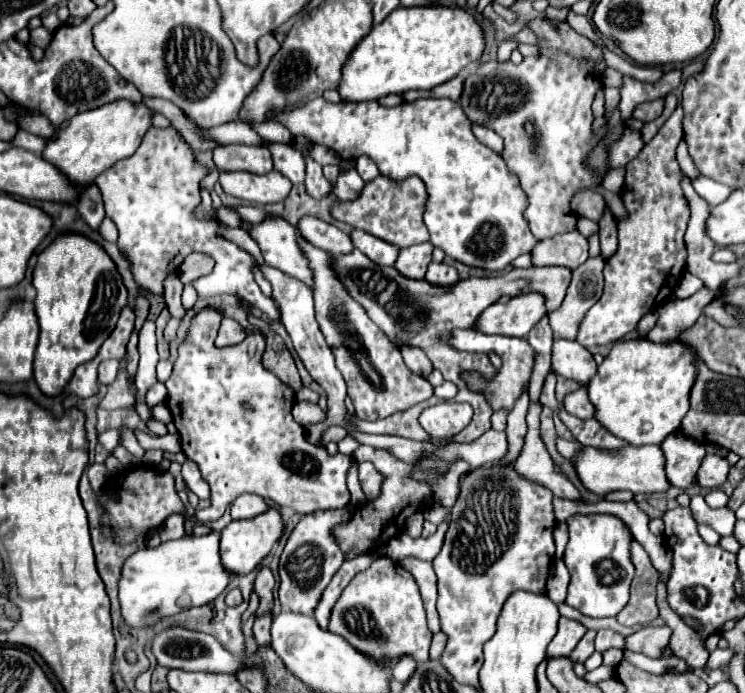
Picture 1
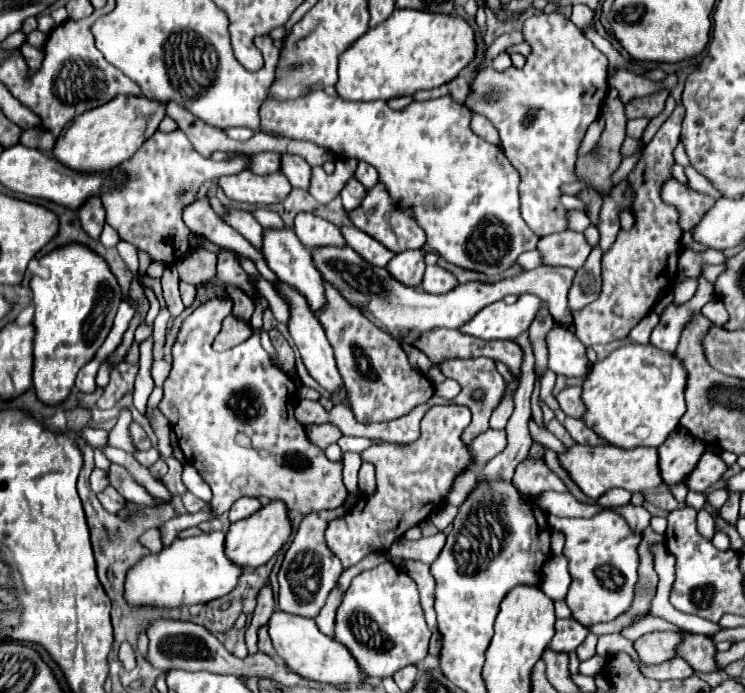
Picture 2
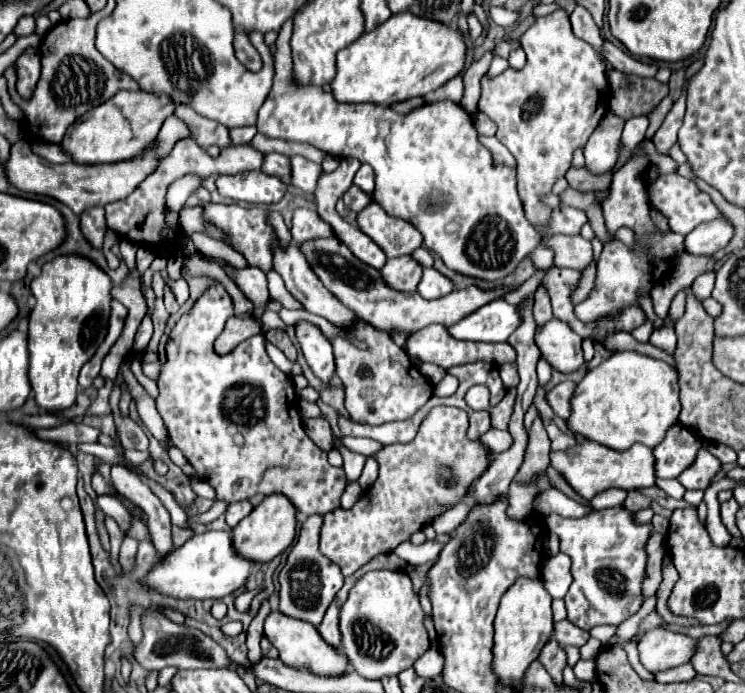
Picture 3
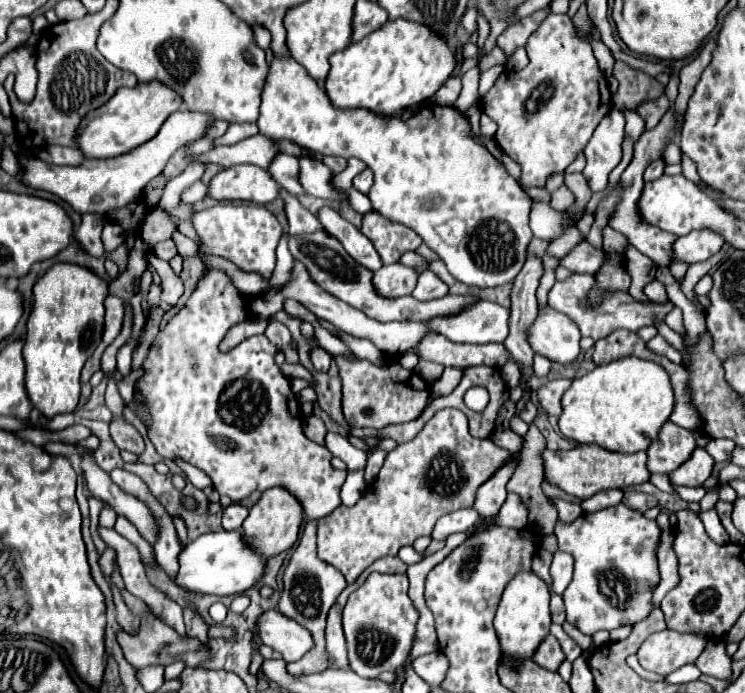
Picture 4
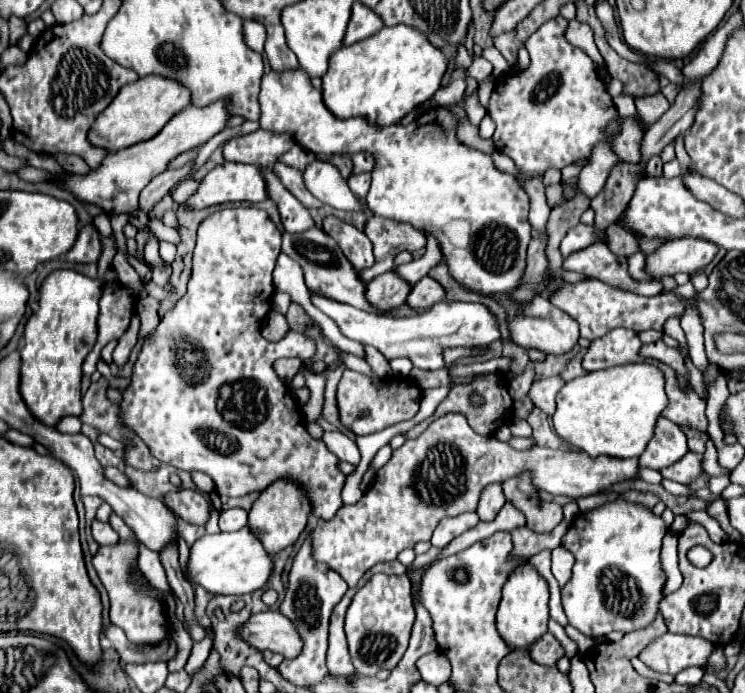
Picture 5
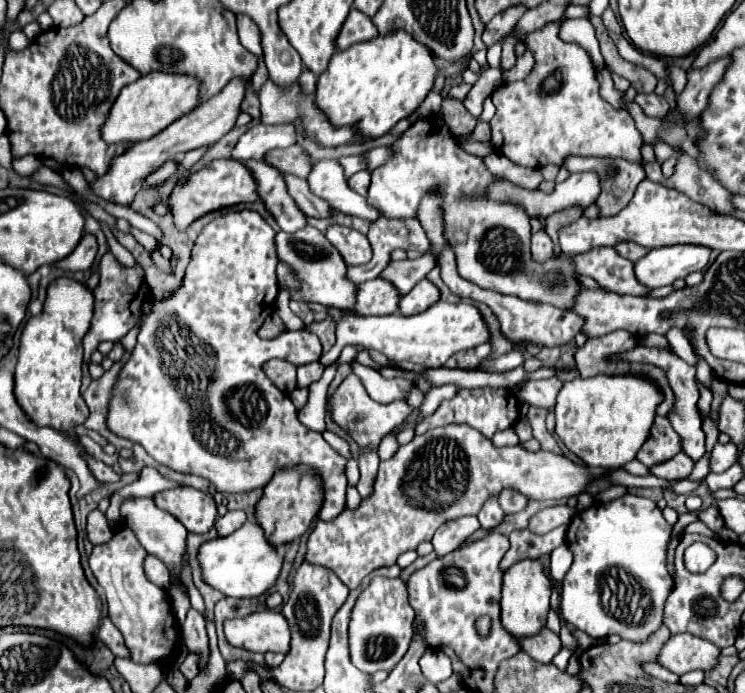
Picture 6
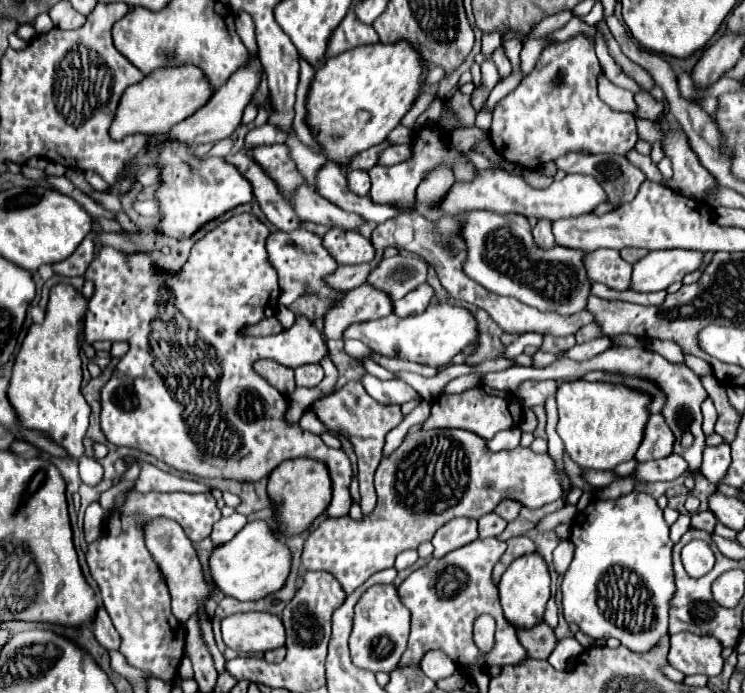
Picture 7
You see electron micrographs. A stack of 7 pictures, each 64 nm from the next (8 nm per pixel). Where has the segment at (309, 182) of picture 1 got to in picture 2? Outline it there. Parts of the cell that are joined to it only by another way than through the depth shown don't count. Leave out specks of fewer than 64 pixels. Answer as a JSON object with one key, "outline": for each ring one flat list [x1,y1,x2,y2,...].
{"outline":[[346,158,336,162,336,170,332,174,326,174,320,166,312,168,312,182,310,182,310,194,320,202,320,204,330,204,338,194,340,188,354,176,358,166,358,160]]}

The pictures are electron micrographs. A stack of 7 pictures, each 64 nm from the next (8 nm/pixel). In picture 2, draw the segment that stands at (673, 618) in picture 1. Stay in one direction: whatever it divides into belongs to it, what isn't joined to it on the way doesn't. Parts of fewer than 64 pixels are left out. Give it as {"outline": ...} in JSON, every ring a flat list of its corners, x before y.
{"outline":[[682,632,684,642,678,648,680,658,684,658,694,672,718,672,716,664,716,644,712,636,706,634,690,634]]}

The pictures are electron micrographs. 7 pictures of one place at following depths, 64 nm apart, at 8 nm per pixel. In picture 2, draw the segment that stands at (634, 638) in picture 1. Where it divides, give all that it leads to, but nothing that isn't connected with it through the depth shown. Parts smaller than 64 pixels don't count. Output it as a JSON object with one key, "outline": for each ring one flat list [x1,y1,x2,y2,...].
{"outline":[[648,632,634,642,640,660,648,666,676,658,676,646,682,642,678,632]]}

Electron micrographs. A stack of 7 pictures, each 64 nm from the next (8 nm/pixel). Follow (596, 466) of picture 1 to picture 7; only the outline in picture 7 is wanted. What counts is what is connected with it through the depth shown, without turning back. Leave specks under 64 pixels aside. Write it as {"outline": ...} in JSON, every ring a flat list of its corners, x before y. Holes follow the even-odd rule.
{"outline":[[418,430,412,434,406,434,404,442,390,454,384,456,378,470,376,470,376,492,378,492,378,504,370,516,364,516,364,520,356,522,350,516,342,518,328,518,324,520,314,532,310,532,304,552,302,552,302,566,306,570,322,570,330,572,342,586,346,594,352,594,358,586,362,586,372,574,394,566,396,556,408,548,418,548,422,542,432,540,434,532,450,522,452,518,466,516,480,520,480,516,492,512,498,502,504,498,516,500,522,506,534,510,544,504,550,504,562,496,562,488,554,470,554,462,548,454,536,454,530,448,514,448,514,450,502,450,502,452,490,452,486,448,486,442,466,430],[452,448,452,466,450,474,452,478,446,478,444,462,440,462,440,454]]}

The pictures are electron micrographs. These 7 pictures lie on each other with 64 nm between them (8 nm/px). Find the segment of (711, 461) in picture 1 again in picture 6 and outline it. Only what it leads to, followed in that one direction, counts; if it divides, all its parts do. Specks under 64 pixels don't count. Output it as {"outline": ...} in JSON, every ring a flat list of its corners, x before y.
{"outline":[[680,452,672,460,650,466,650,474,664,480,684,480,692,472,692,468,694,468,694,462,686,454]]}

